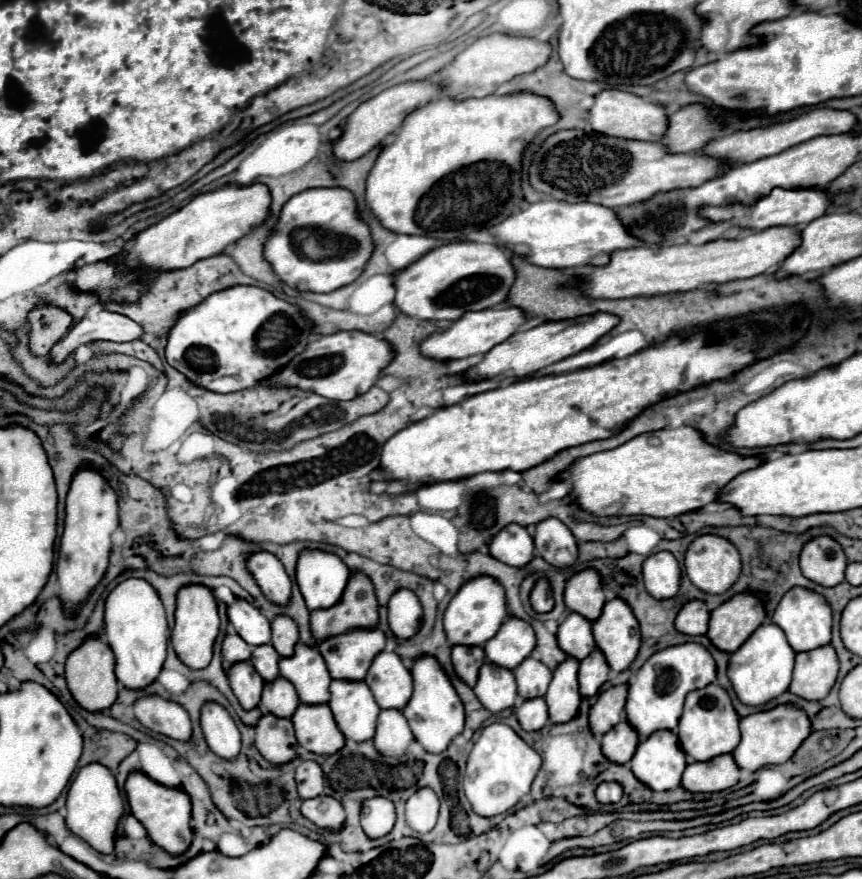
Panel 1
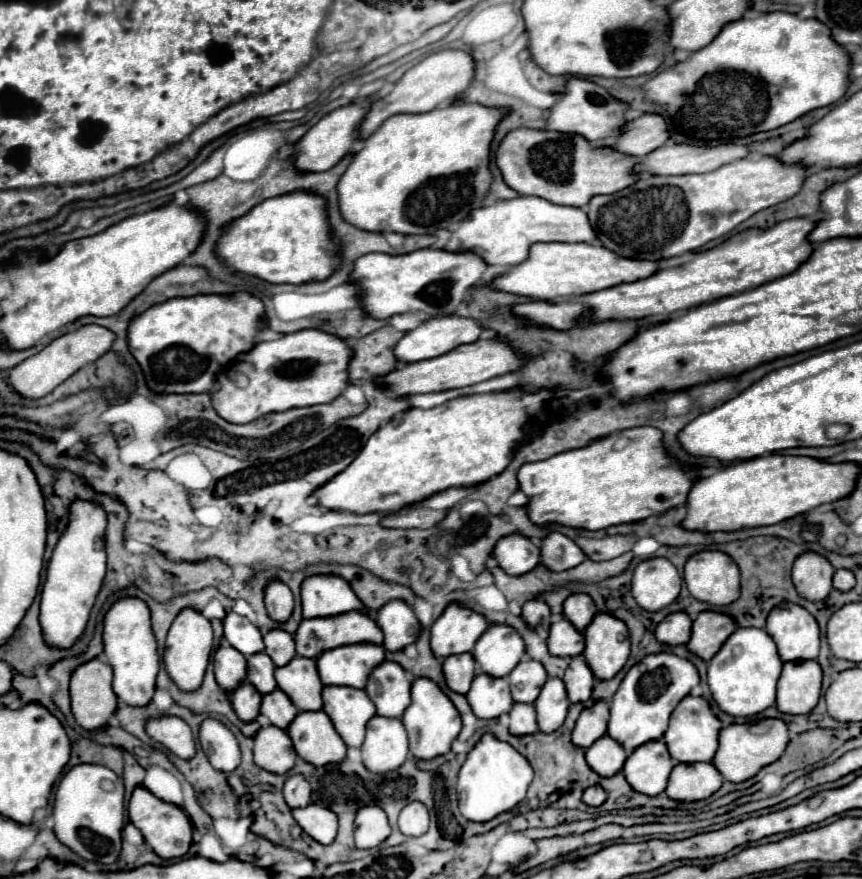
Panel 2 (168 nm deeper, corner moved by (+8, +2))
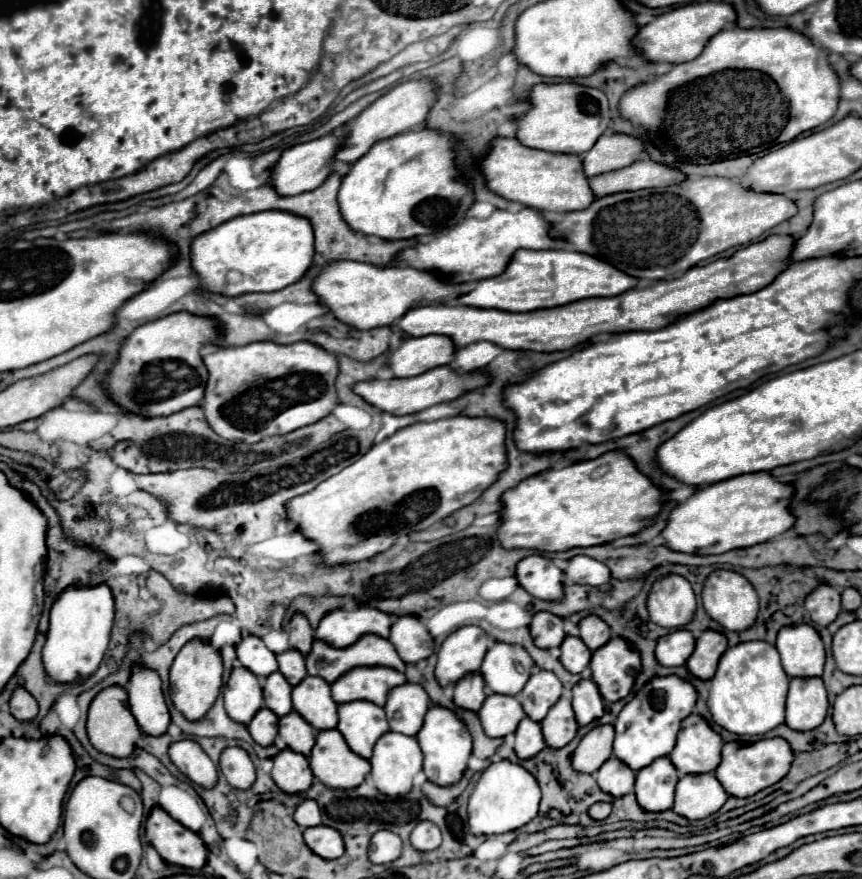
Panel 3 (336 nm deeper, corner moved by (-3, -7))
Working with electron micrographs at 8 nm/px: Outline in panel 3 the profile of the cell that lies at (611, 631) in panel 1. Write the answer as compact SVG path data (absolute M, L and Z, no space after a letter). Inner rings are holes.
M613 637L593 651L589 667L595 673L601 695L607 701L619 701L629 695L641 669L641 657L635 645L621 637Z

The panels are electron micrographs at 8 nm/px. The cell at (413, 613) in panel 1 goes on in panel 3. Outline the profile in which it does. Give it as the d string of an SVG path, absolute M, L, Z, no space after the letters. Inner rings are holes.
M415 615L397 617L397 621L391 625L389 641L395 645L399 657L405 663L427 659L435 649L433 637L429 635L425 623Z

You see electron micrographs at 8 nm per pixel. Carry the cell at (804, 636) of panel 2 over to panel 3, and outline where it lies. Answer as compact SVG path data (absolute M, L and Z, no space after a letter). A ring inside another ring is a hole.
M789 625L777 633L777 651L789 677L821 677L825 665L825 645L819 633L807 625Z

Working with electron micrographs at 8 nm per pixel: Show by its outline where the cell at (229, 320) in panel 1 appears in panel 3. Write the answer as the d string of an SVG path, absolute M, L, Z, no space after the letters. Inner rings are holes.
M179 311L157 321L145 323L137 327L123 343L119 351L119 361L115 367L103 377L103 389L111 395L111 399L129 413L147 415L147 417L163 417L177 413L187 407L195 407L203 399L205 383L209 379L209 371L205 371L205 363L201 357L201 347L213 343L217 339L217 323L213 319L205 319L199 315L189 315L187 311Z

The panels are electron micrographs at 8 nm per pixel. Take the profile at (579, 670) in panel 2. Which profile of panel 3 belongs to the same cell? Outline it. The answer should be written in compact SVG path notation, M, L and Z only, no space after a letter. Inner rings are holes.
M581 679L573 687L573 711L579 725L587 725L605 713L603 697L593 679Z

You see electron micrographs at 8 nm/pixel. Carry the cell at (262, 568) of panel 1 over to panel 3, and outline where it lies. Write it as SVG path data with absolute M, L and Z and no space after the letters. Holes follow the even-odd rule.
M295 613L289 621L289 627L291 627L289 629L291 647L301 651L303 655L307 655L309 649L311 649L311 643L313 643L313 629L311 629L307 617L301 615L301 613Z

